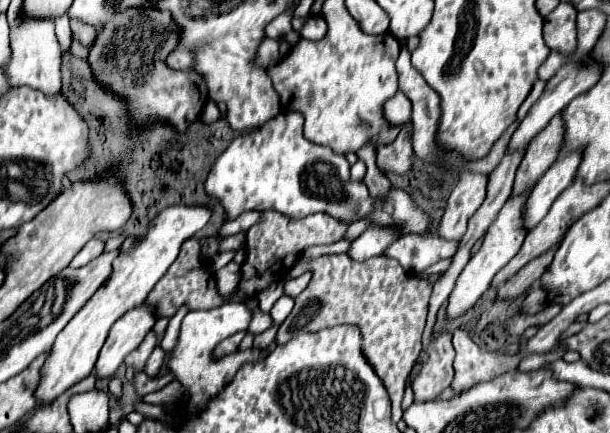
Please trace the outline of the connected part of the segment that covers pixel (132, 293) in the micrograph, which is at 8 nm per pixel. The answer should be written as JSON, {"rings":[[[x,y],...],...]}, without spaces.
{"rings":[[[169,207],[153,219],[149,233],[137,243],[133,251],[123,253],[121,257],[115,259],[109,283],[105,283],[105,287],[101,287],[101,291],[97,291],[97,295],[93,295],[93,299],[85,303],[85,307],[77,313],[77,319],[73,319],[73,323],[69,323],[69,327],[65,327],[65,331],[61,331],[61,335],[55,339],[49,357],[41,369],[39,385],[35,389],[35,399],[39,403],[53,403],[69,387],[73,387],[75,383],[93,373],[97,355],[109,335],[111,325],[119,317],[123,317],[129,309],[145,301],[155,283],[177,259],[183,241],[187,241],[199,229],[203,229],[209,217],[211,211],[207,207]]]}

